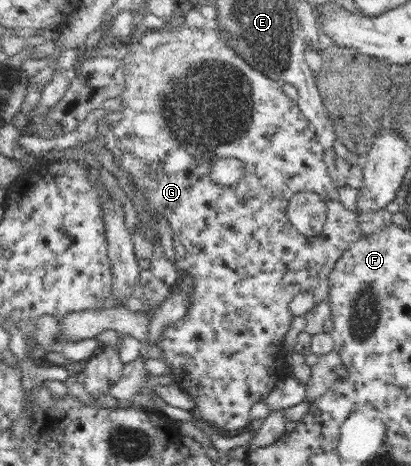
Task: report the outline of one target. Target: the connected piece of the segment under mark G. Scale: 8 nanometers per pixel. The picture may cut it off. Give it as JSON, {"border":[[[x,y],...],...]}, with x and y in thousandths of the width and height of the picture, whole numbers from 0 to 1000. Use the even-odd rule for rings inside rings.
{"border":[[[445,49],[438,60],[414,60],[414,64],[394,64],[394,69],[370,64],[370,69],[350,73],[336,90],[341,94],[321,94],[316,112],[302,124],[302,133],[307,133],[307,193],[287,208],[294,215],[297,240],[270,251],[265,273],[251,283],[260,298],[255,313],[275,328],[277,343],[297,358],[292,361],[297,373],[304,373],[324,391],[336,408],[336,418],[345,416],[360,425],[365,446],[380,457],[380,472],[384,468],[409,472],[421,496],[428,579],[440,579],[472,599],[453,676],[421,700],[404,704],[389,717],[389,730],[372,740],[384,742],[394,753],[389,768],[414,790],[409,800],[423,813],[418,822],[438,826],[472,854],[479,895],[494,906],[504,906],[511,916],[528,921],[538,931],[547,927],[569,931],[611,906],[606,901],[608,876],[623,863],[642,861],[674,826],[672,820],[676,820],[681,803],[676,803],[676,790],[672,790],[672,755],[689,751],[681,734],[691,730],[691,721],[706,708],[706,695],[718,682],[706,667],[703,652],[720,631],[749,620],[749,609],[754,609],[754,579],[749,579],[754,558],[774,558],[774,554],[793,558],[788,571],[793,571],[793,592],[800,592],[813,571],[818,571],[822,554],[832,552],[876,515],[883,498],[871,487],[871,459],[849,455],[832,442],[832,532],[808,532],[803,536],[793,528],[788,532],[793,541],[783,541],[779,549],[774,545],[749,545],[749,532],[759,532],[759,524],[749,519],[752,511],[732,502],[698,466],[701,429],[708,429],[723,412],[774,408],[769,403],[774,391],[808,391],[788,350],[788,322],[779,313],[752,258],[730,238],[720,208],[703,210],[691,200],[689,180],[657,170],[657,165],[608,139],[594,122],[579,118],[579,109],[560,101],[550,67],[540,67],[540,62],[530,62],[516,52],[494,60],[472,60]],[[555,335],[579,339],[599,356],[599,378],[584,382],[579,399],[567,397],[560,403],[535,399],[530,391],[521,391],[513,369],[521,343],[555,339]]]}

